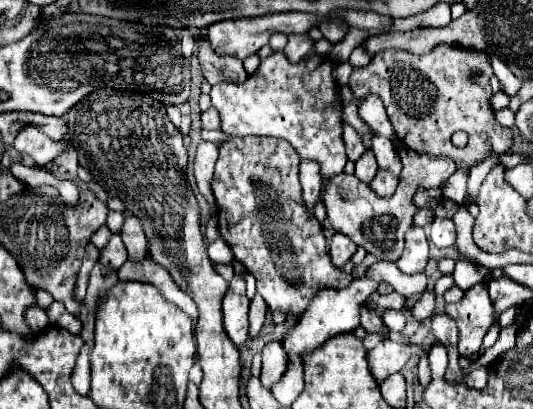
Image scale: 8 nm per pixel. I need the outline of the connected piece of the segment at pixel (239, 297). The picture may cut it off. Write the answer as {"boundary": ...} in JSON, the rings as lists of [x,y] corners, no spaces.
{"boundary":[[[233,260],[233,270],[235,276],[229,282],[229,290],[223,298],[223,328],[229,340],[235,346],[241,346],[249,338],[249,322],[247,322],[249,298],[245,296],[245,282],[243,282],[243,274],[247,270],[235,260]]]}

